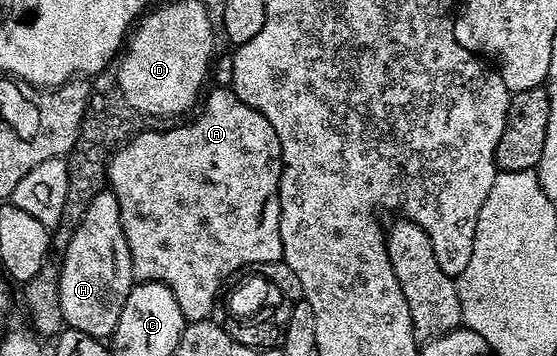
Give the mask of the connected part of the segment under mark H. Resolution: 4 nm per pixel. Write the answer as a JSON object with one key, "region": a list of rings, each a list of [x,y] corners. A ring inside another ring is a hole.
{"region":[[[109,188],[102,189],[98,195],[92,197],[92,202],[88,204],[87,211],[84,212],[83,219],[80,220],[61,260],[59,300],[65,325],[99,340],[109,339],[120,320],[120,312],[124,312],[124,300],[128,300],[130,290],[136,284],[128,252],[128,240],[124,240],[124,228],[120,224],[120,204]]]}

